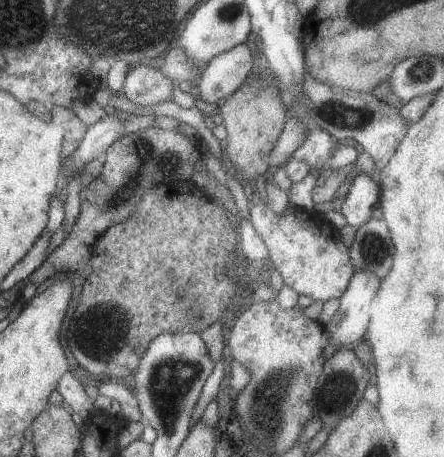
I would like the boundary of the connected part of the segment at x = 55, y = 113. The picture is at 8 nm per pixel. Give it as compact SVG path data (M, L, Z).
M51 106L52 123L61 126L64 131L62 155L69 157L79 146L87 131L85 123L65 106Z

